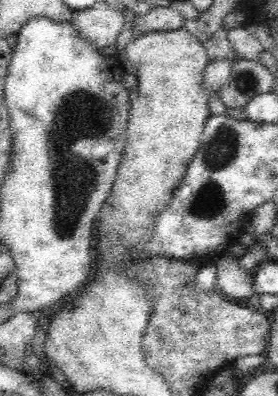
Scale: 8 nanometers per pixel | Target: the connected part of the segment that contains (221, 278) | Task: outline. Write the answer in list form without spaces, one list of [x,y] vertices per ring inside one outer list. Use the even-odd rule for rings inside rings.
[[[225,253],[214,261],[218,272],[216,285],[233,301],[249,300],[254,295],[253,274],[246,272],[239,259]]]

